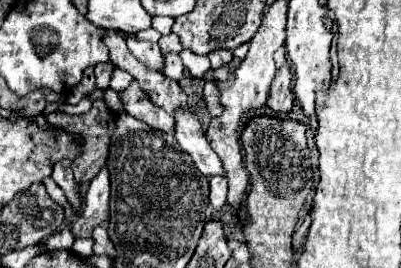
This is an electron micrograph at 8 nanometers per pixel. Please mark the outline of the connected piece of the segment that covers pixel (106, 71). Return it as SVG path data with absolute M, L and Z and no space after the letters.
M104 62L104 64L98 64L96 68L94 68L94 74L96 74L96 86L98 88L108 88L108 84L110 84L110 76L112 76L112 70L114 70L116 66L112 64L112 62Z

